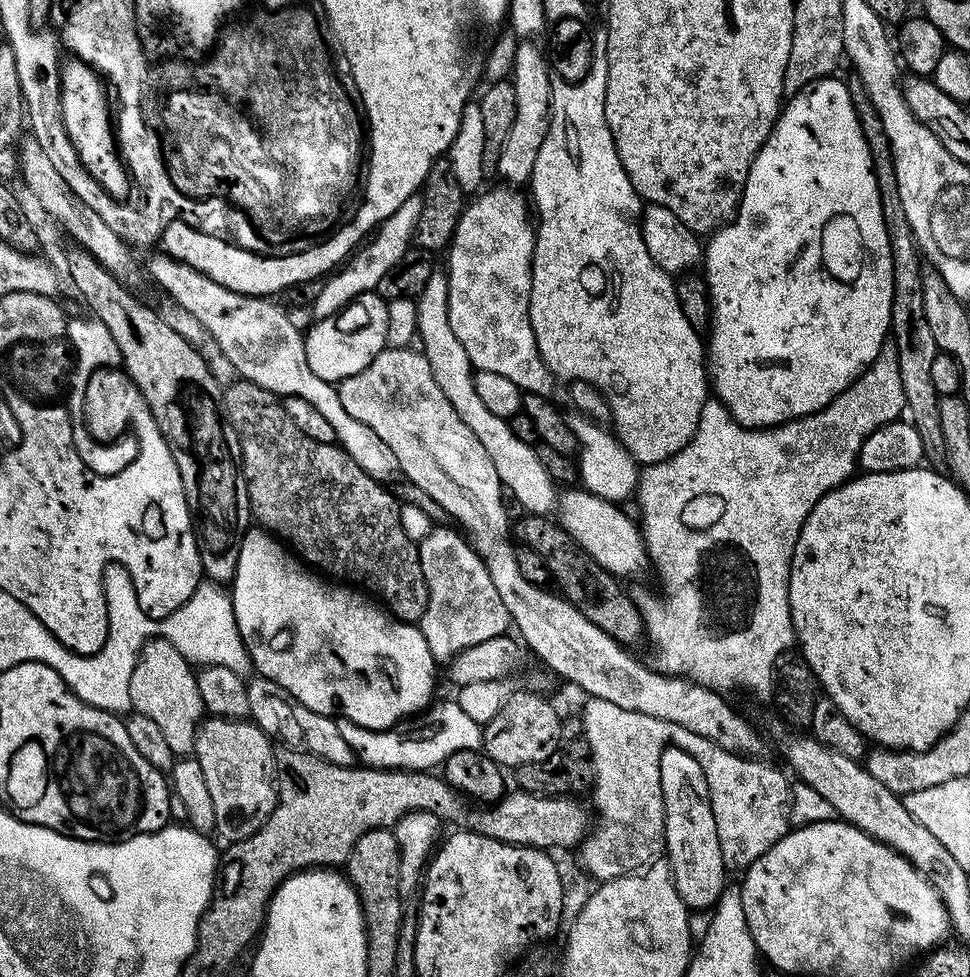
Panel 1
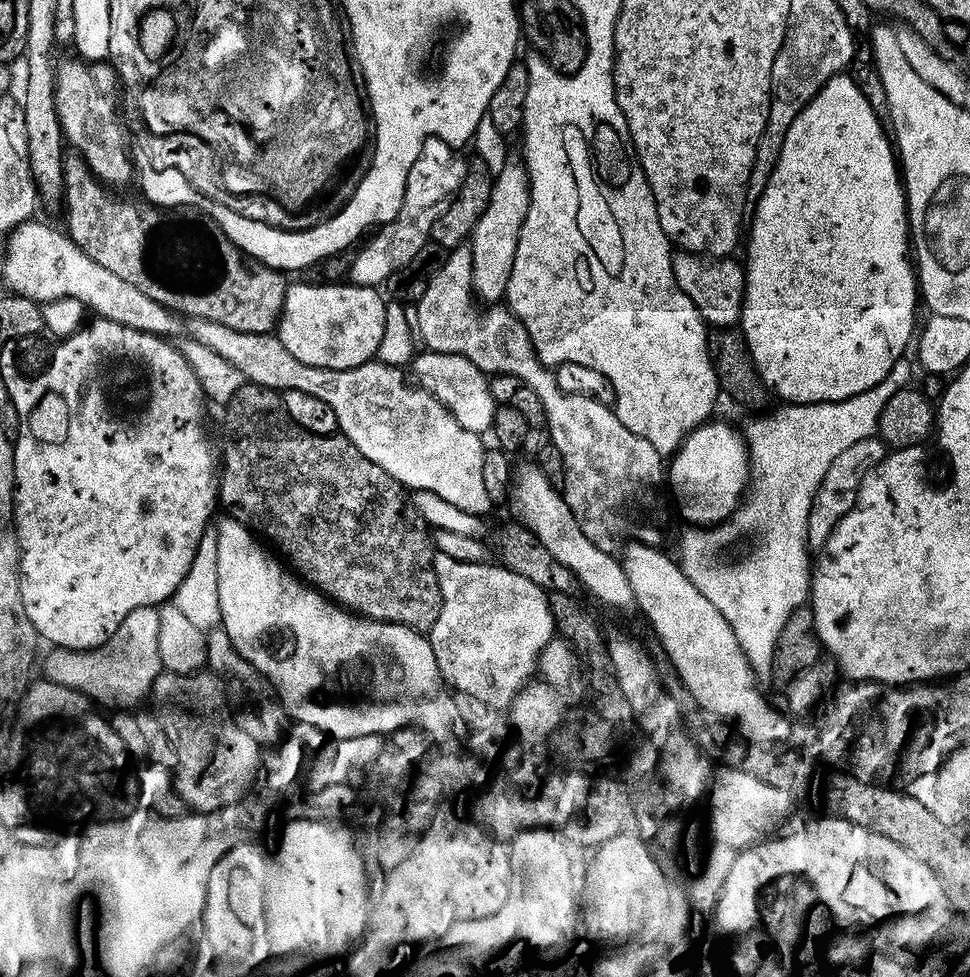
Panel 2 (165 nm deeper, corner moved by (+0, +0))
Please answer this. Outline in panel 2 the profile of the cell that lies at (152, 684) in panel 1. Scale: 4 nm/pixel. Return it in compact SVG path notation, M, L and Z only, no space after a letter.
M159 607L130 610L112 637L89 652L53 647L44 660L43 679L78 692L89 701L101 700L112 708L120 708L116 710L135 709L132 707L147 698L162 675L159 613Z

